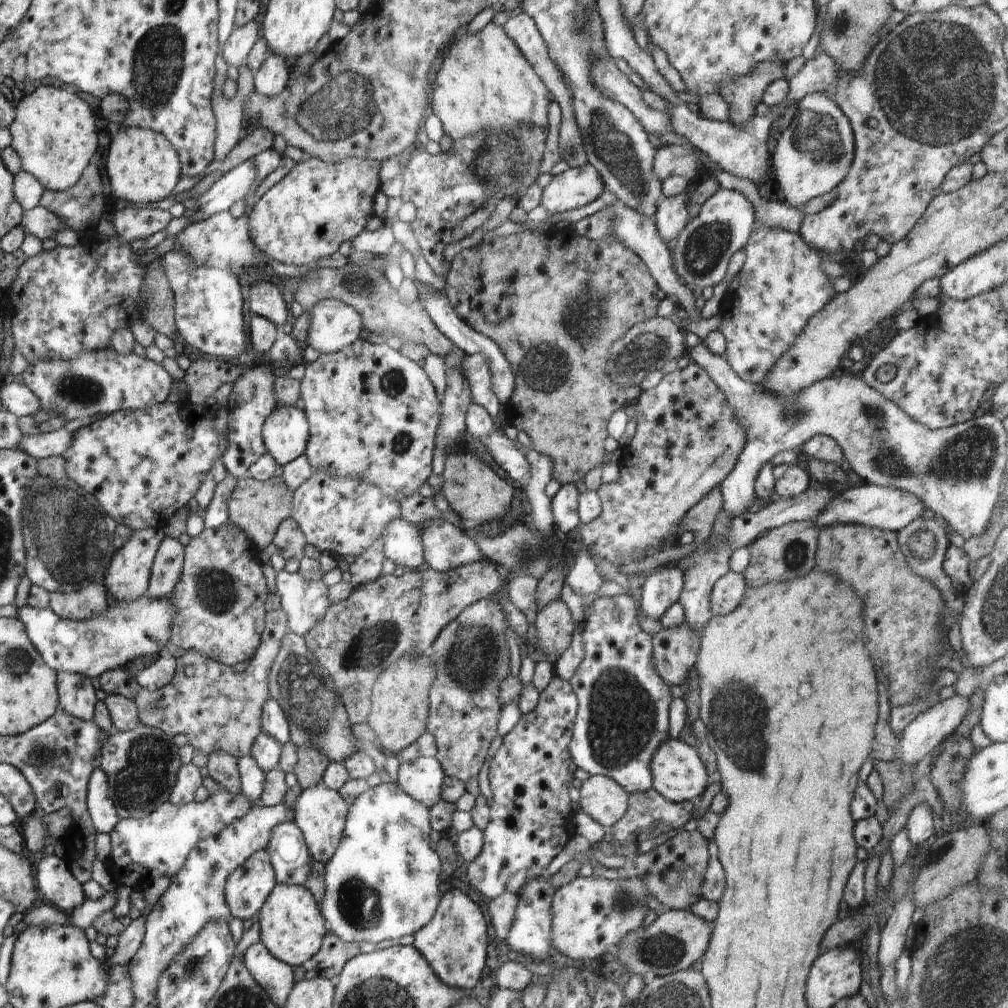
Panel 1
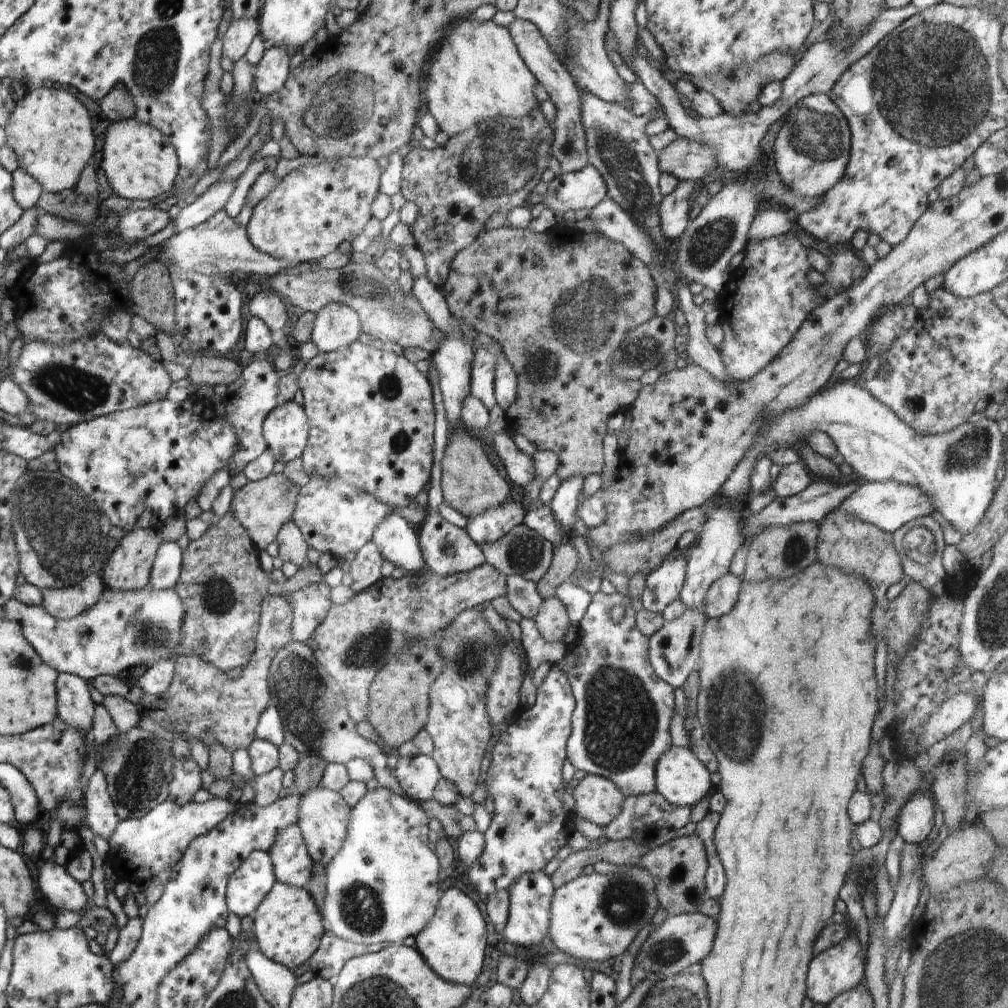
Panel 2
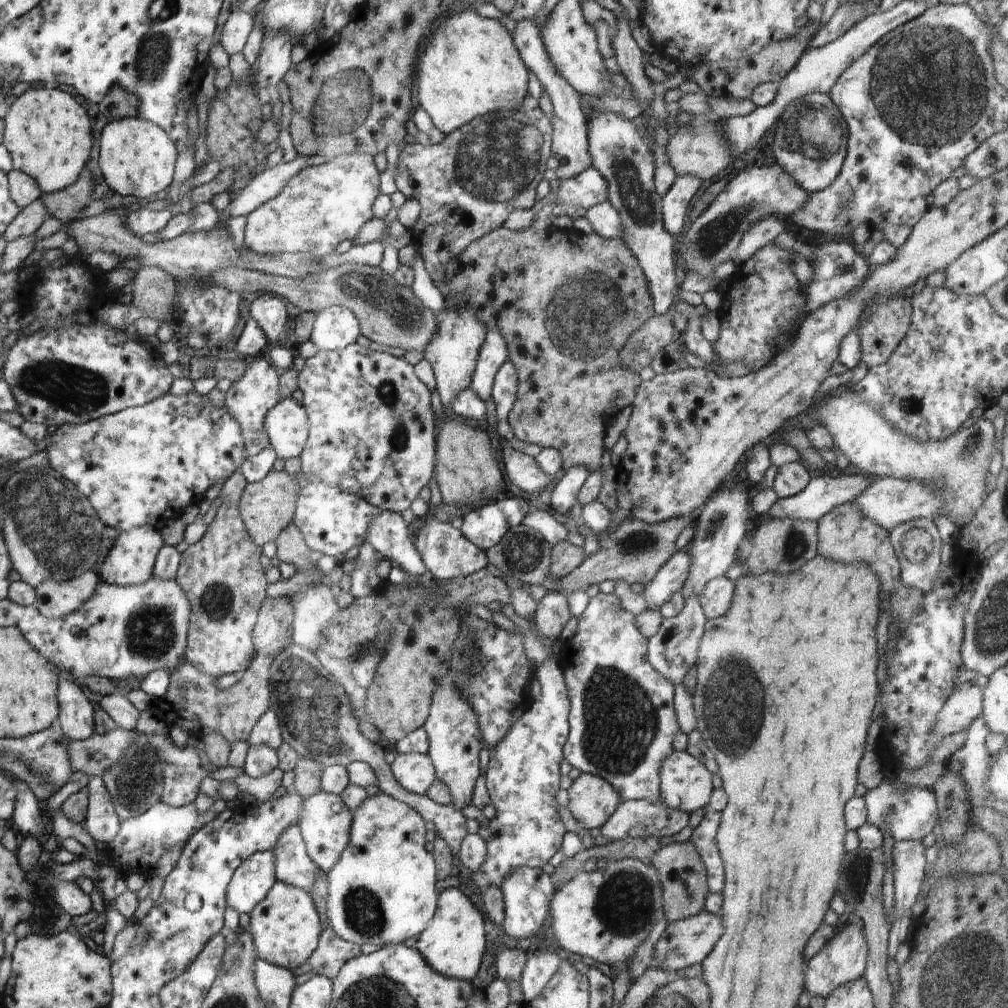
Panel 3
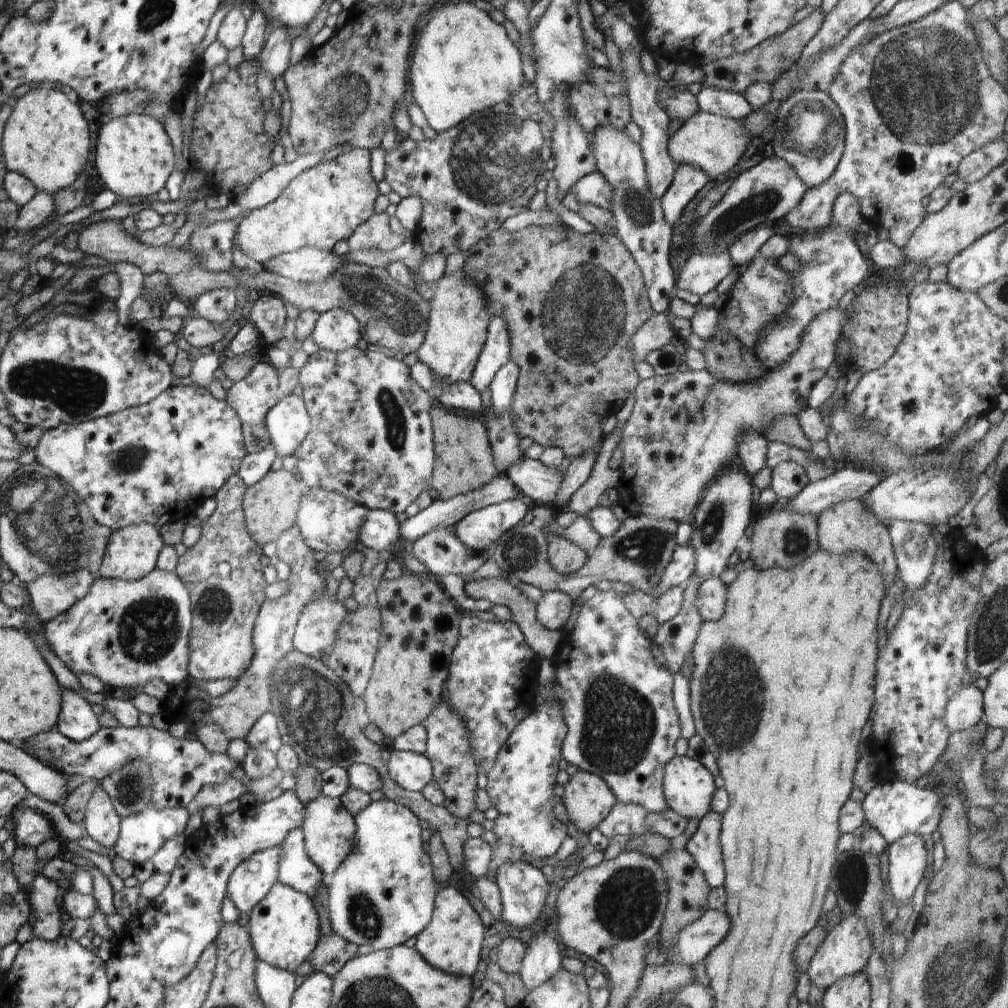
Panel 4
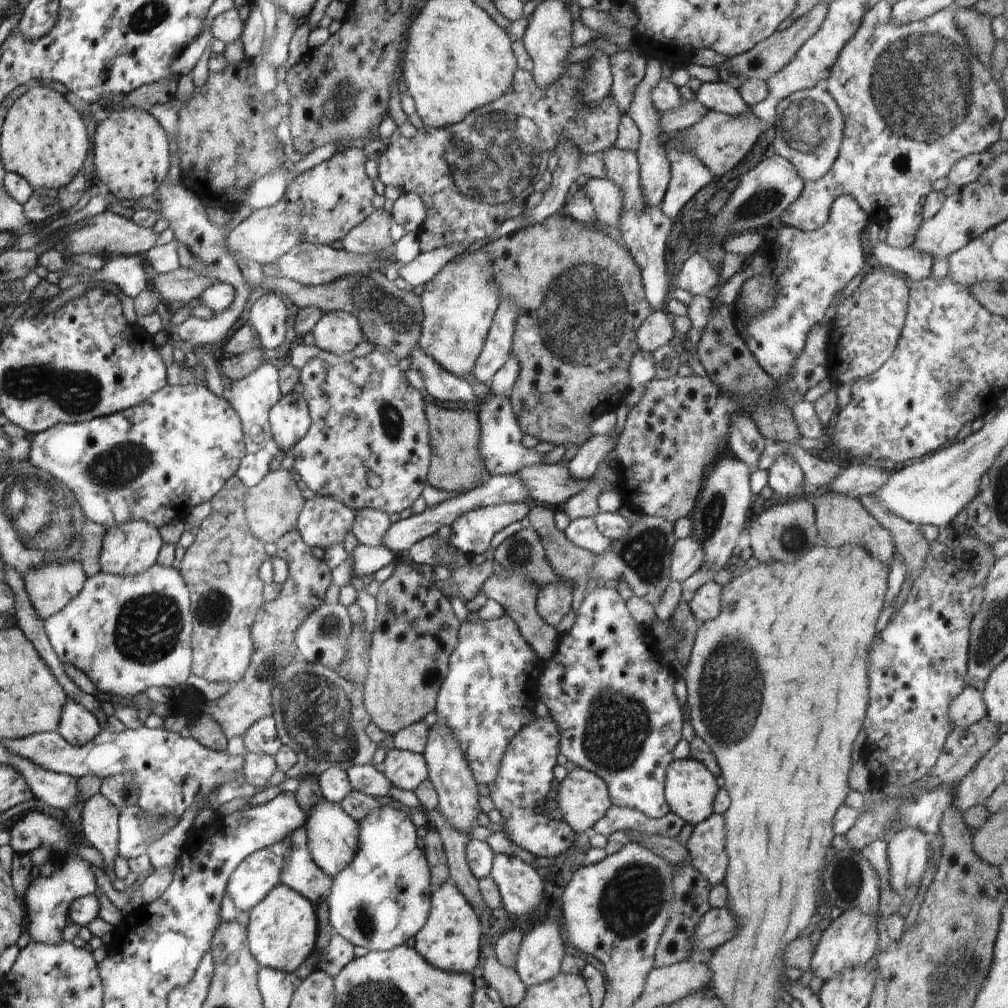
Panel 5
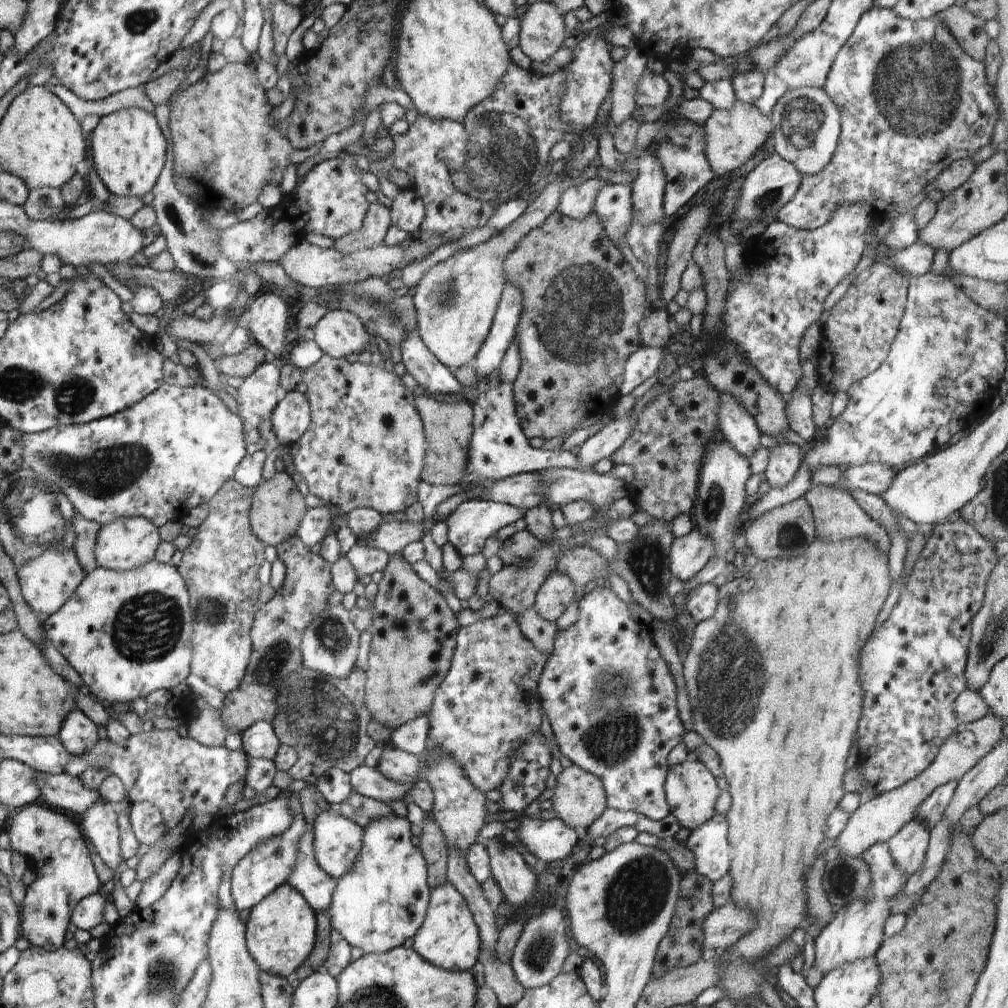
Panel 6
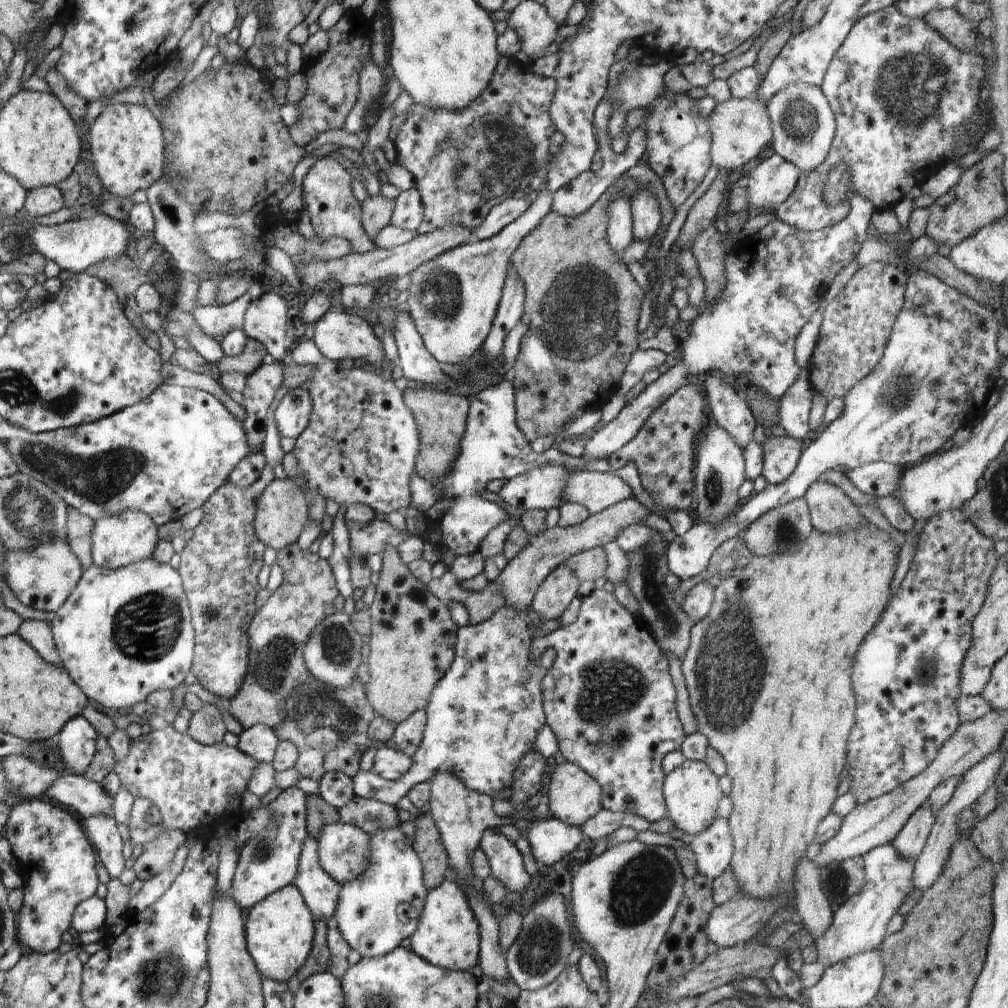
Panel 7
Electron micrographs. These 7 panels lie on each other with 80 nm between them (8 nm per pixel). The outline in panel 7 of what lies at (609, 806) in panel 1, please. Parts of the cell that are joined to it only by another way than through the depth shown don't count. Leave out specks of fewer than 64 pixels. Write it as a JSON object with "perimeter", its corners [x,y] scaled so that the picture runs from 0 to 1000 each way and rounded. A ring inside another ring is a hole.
{"perimeter":[[[560,755],[546,762],[547,775],[544,783],[545,803],[548,812],[575,820],[591,808],[596,800],[597,783],[584,768],[569,757]]]}

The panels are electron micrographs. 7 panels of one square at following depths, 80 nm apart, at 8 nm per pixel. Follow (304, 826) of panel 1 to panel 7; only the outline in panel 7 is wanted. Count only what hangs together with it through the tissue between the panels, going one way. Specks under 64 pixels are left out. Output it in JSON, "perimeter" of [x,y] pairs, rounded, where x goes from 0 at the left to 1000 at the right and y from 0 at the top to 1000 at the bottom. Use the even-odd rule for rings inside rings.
{"perimeter":[[[337,813],[318,821],[314,834],[316,856],[335,877],[343,878],[361,867],[368,848],[366,827]]]}

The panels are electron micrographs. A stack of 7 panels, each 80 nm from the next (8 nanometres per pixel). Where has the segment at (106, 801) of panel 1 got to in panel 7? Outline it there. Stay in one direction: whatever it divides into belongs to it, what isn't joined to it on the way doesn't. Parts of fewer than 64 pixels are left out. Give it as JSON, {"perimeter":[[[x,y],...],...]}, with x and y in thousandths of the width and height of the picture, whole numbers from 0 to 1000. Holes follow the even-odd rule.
{"perimeter":[[[97,809],[89,811],[83,814],[85,827],[88,827],[89,835],[96,841],[101,854],[101,859],[105,861],[109,871],[118,871],[125,866],[125,857],[122,848],[123,835],[117,826],[114,812]]]}

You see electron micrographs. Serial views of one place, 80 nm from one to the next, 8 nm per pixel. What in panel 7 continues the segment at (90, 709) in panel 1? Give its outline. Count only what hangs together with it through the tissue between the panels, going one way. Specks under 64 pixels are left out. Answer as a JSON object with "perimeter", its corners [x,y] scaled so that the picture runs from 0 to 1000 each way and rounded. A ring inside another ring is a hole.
{"perimeter":[[[82,710],[73,711],[55,731],[60,742],[61,754],[69,762],[72,769],[83,769],[88,764],[96,748],[96,732],[99,730]]]}

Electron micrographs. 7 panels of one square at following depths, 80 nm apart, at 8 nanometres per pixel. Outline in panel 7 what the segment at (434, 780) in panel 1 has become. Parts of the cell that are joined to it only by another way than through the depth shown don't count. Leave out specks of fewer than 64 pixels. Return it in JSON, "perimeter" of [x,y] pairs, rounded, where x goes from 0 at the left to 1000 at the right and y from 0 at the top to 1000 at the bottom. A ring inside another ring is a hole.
{"perimeter":[[[380,738],[374,742],[368,765],[378,769],[383,774],[392,775],[403,768],[408,760],[408,751],[399,745],[390,744]]]}

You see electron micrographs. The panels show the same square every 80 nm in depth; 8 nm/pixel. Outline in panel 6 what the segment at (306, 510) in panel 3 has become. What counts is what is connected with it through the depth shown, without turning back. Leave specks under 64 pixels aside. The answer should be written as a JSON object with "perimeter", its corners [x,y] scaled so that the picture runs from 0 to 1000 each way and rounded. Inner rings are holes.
{"perimeter":[[[327,500],[305,505],[294,528],[302,542],[308,545],[312,540],[317,540],[324,531],[332,529],[342,519],[343,511],[330,512],[328,505]]]}

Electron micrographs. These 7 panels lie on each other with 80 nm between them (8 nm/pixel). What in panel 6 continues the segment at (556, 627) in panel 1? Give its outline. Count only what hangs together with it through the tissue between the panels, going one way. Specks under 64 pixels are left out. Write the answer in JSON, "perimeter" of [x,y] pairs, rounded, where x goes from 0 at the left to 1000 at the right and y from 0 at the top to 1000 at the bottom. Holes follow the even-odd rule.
{"perimeter":[[[548,566],[531,591],[531,604],[542,615],[553,616],[568,596],[569,578],[563,569]]]}

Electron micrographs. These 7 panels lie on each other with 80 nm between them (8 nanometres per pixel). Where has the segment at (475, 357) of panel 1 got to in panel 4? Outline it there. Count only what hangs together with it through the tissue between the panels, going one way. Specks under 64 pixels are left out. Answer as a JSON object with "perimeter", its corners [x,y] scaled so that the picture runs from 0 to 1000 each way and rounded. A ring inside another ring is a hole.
{"perimeter":[[[492,313],[486,316],[483,334],[466,374],[466,381],[476,390],[488,379],[490,372],[507,357],[507,341],[503,317]]]}

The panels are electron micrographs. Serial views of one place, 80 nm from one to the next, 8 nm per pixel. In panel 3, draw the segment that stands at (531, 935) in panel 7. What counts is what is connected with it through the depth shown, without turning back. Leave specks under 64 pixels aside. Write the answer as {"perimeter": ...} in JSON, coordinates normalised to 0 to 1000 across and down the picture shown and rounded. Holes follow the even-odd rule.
{"perimeter":[[[546,941],[526,946],[515,972],[521,994],[532,990],[540,982],[546,970],[554,962],[557,953],[554,946]]]}

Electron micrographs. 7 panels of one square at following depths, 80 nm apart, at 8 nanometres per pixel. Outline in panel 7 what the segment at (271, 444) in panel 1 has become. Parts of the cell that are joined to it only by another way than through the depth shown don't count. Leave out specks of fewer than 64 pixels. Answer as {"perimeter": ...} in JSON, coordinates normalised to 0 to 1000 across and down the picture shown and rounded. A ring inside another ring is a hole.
{"perimeter":[[[299,384],[288,386],[273,407],[277,430],[295,436],[306,423],[310,406],[311,401],[306,387]]]}

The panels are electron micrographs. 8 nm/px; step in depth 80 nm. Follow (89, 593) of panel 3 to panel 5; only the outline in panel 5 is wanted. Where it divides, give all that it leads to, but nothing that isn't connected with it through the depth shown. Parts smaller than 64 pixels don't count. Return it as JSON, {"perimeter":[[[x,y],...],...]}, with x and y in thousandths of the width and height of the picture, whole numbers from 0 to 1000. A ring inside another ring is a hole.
{"perimeter":[[[56,554],[48,555],[41,561],[28,564],[27,568],[23,569],[23,576],[30,597],[38,611],[43,615],[52,612],[53,609],[60,608],[73,592],[77,591],[87,573],[83,563],[77,557],[61,559]]]}

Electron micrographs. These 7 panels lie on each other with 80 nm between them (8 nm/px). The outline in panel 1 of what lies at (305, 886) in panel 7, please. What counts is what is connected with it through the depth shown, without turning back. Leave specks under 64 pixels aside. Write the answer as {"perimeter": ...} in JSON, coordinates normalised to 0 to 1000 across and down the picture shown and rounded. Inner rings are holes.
{"perimeter":[[[292,814],[276,816],[269,823],[269,834],[264,845],[267,847],[275,876],[302,879],[310,863],[309,847]]]}

